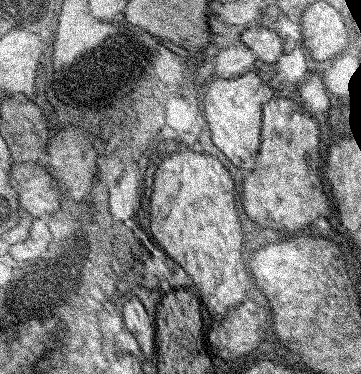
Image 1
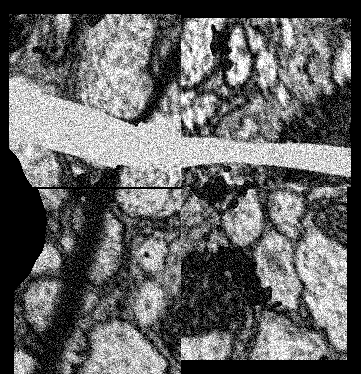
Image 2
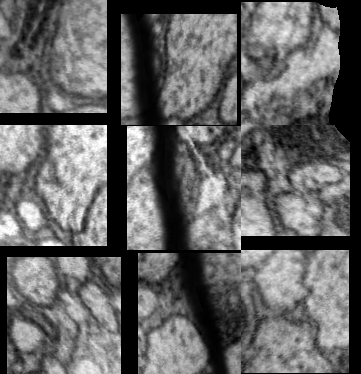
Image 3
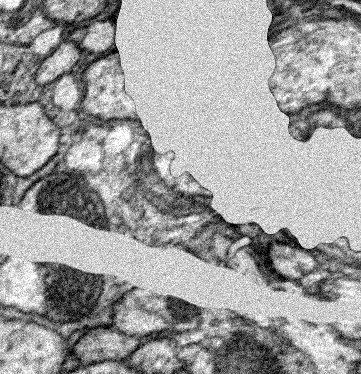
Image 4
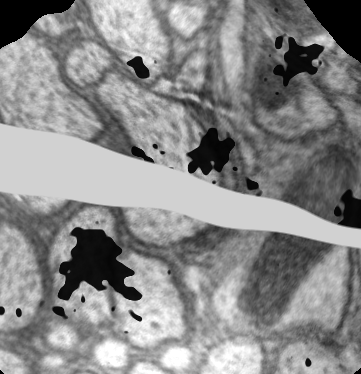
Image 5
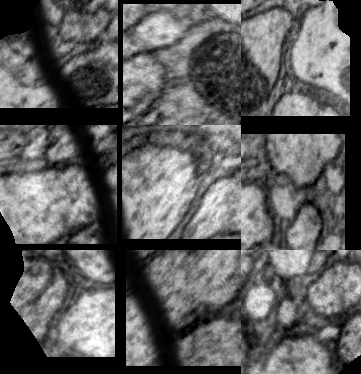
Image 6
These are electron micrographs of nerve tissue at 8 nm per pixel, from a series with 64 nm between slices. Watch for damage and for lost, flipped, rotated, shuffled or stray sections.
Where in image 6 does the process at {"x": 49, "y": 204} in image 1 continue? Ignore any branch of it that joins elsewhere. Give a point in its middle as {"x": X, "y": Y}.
{"x": 76, "y": 23}

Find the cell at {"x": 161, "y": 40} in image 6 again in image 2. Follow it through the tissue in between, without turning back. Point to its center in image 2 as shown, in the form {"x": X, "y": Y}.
{"x": 273, "y": 265}

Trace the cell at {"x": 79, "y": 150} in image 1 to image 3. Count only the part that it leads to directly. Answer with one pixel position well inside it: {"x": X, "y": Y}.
{"x": 243, "y": 226}

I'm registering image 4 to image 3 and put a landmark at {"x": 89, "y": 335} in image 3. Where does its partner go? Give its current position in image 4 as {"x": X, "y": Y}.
{"x": 24, "y": 54}

